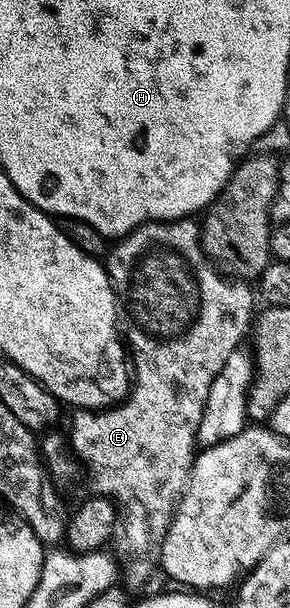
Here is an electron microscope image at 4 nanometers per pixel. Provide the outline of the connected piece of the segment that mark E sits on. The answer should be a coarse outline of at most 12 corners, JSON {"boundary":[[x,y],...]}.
{"boundary":[[197,220],[104,264],[130,312],[125,401],[68,443],[120,510],[124,577],[156,569],[208,391],[254,293]]}

